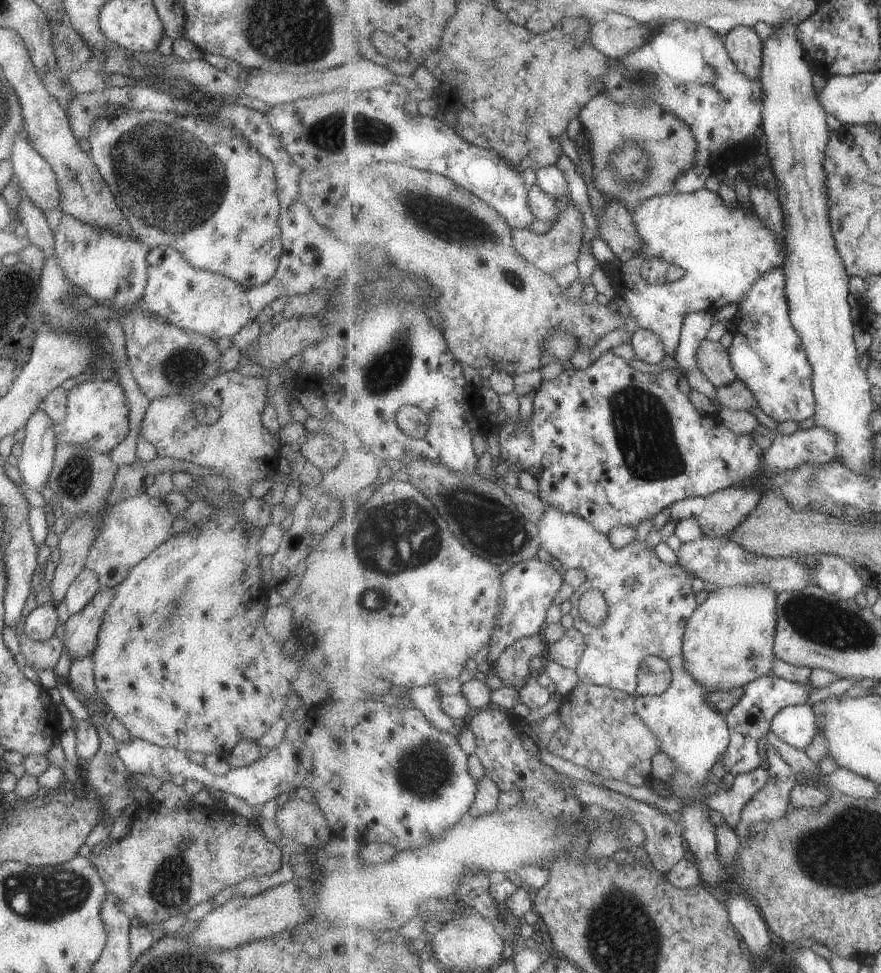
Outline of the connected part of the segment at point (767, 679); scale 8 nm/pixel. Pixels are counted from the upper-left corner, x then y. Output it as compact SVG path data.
M774 672L750 683L746 694L744 694L744 698L742 698L742 702L727 714L731 728L731 743L725 754L725 768L727 771L732 772L737 777L738 775L752 772L756 770L756 768L762 766L764 757L760 754L760 740L769 736L774 718L786 707L808 704L808 699L815 689L820 689L820 687L813 686L812 680L810 680L808 684L798 684L798 682L792 682L778 676Z

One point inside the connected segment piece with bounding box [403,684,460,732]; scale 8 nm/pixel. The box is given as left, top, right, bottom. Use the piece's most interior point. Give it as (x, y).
(427, 698)

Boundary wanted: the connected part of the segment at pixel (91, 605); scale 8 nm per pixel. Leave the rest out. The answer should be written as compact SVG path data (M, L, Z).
M102 588L80 612L70 615L64 626L66 652L71 660L86 656L93 652L100 634L100 626L104 622L106 610L112 604L116 588Z

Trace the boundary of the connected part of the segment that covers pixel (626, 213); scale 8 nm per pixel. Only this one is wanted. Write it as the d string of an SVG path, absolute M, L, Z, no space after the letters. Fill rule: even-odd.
M616 199L609 201L606 209L599 223L601 236L620 260L634 260L644 252L644 242L634 215Z

